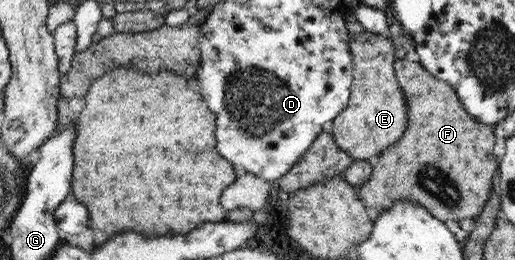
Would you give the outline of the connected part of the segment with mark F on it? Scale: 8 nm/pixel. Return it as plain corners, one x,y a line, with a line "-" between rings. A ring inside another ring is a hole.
397,58
396,62
401,87
405,87
409,129
404,131
405,139
397,147
388,147
379,155
371,177
357,187
360,199
376,215
384,213
396,201
410,199
445,222
459,223
477,217
489,199
491,179
497,171
497,159
493,155
494,126
475,121
461,105
457,92
446,81
425,71
418,61
-
463,149
467,149
467,159
461,153
-
457,185
463,195
457,195

